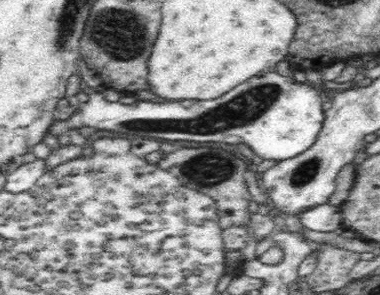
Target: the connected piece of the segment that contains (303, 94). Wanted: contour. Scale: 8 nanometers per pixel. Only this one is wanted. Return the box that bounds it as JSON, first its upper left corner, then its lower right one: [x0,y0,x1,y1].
[50,70,326,162]

